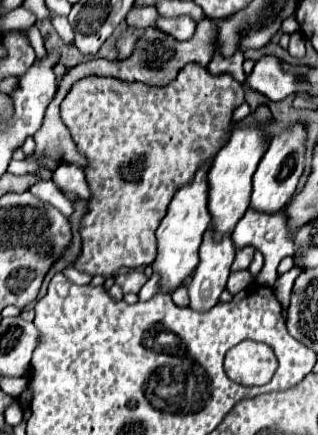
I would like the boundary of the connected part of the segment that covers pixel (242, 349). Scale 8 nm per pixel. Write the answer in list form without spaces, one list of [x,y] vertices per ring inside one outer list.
[[[241,341],[225,357],[225,373],[235,383],[263,385],[277,367],[277,357],[271,347],[257,341]]]

